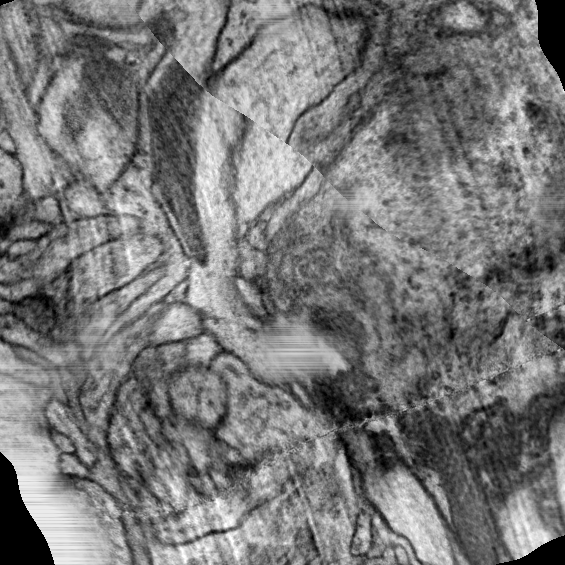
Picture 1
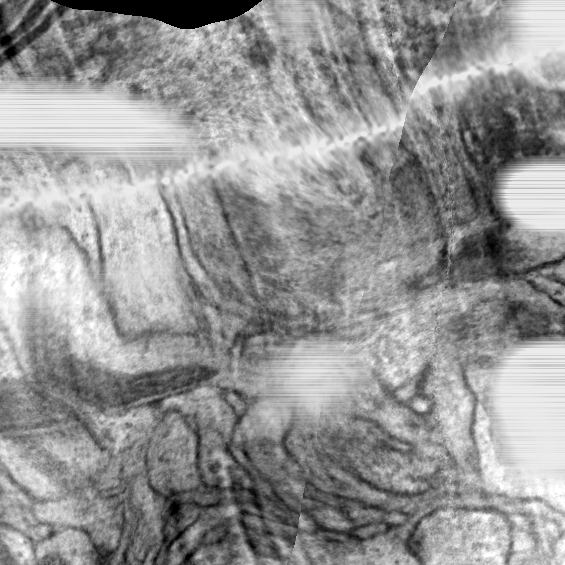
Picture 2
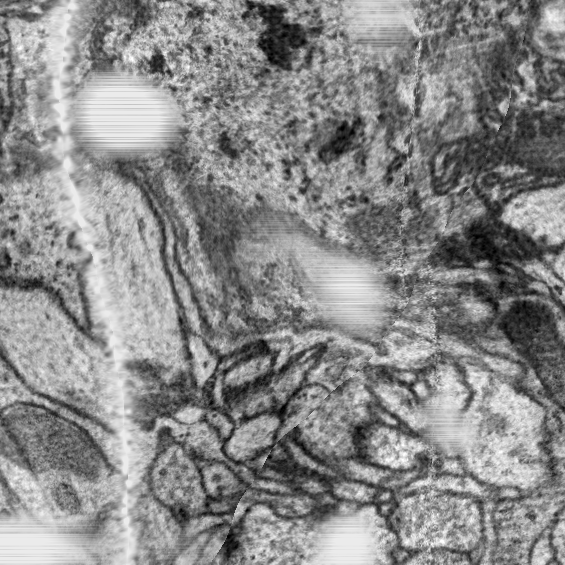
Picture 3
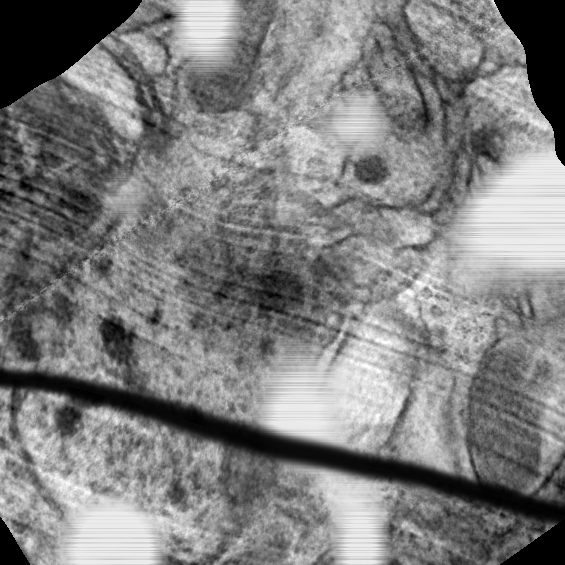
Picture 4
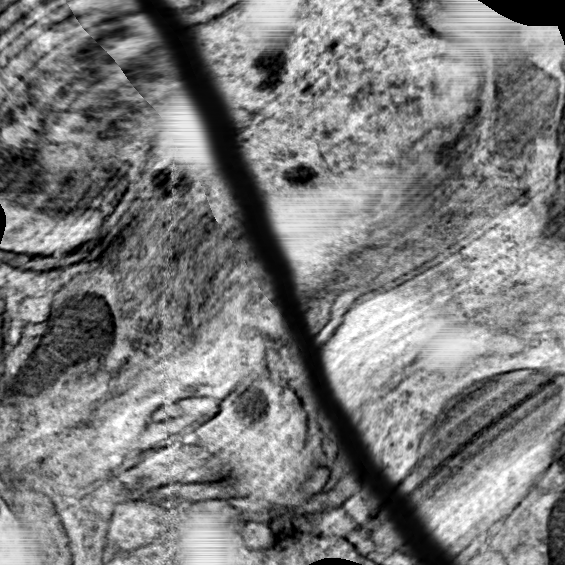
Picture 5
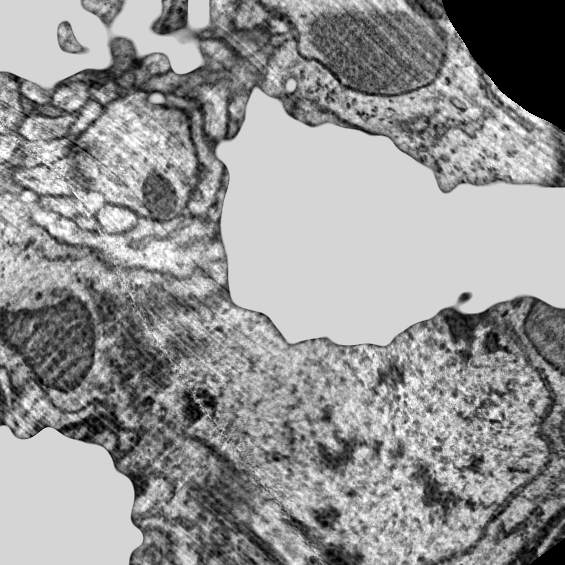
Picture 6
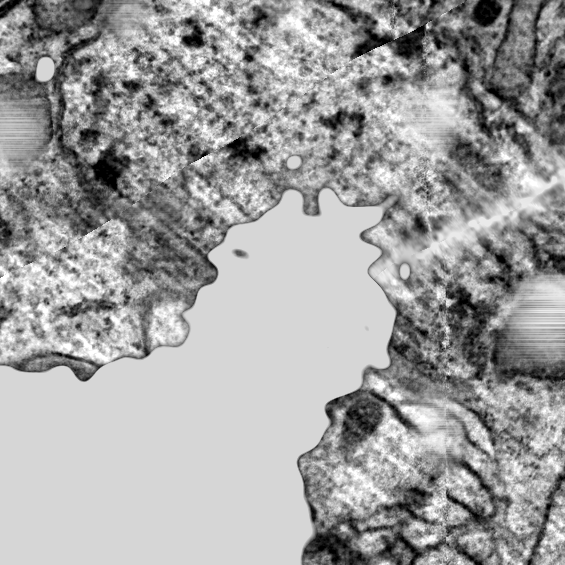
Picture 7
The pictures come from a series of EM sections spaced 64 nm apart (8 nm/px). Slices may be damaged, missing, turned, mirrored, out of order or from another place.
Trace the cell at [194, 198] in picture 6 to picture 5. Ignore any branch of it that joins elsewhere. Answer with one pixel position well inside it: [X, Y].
[295, 374]

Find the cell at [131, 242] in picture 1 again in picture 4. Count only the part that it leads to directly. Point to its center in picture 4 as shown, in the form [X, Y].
[473, 274]

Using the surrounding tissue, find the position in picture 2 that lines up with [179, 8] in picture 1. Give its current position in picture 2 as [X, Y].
[32, 274]

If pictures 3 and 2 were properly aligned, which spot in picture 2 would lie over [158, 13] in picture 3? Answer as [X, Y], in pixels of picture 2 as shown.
[135, 53]

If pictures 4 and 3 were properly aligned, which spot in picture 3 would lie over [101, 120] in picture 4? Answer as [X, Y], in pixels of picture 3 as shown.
[538, 189]

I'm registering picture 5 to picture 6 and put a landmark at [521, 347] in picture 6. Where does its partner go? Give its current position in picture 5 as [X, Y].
[477, 126]

